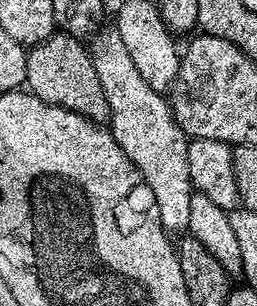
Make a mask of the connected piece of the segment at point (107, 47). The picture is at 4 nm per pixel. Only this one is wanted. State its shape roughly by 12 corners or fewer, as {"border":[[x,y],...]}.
{"border":[[116,30],[90,54],[110,130],[150,185],[165,231],[187,232],[189,136]]}

